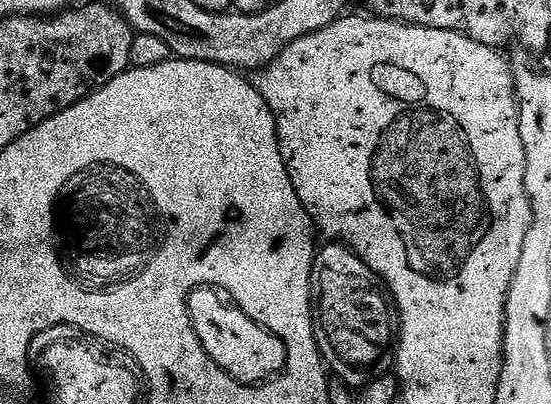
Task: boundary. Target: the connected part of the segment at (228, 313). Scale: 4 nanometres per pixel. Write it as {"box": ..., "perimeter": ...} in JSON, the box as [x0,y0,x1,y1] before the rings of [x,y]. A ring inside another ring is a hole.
{"box":[189,284,287,386],"perimeter":[[[204,284],[201,288],[195,289],[189,296],[189,317],[203,350],[207,350],[209,357],[233,380],[237,380],[241,384],[256,386],[272,380],[275,376],[280,376],[285,371],[287,346],[274,332],[267,330],[261,324],[256,324],[234,302],[233,297],[227,294],[227,290],[215,288],[211,284]]]}

